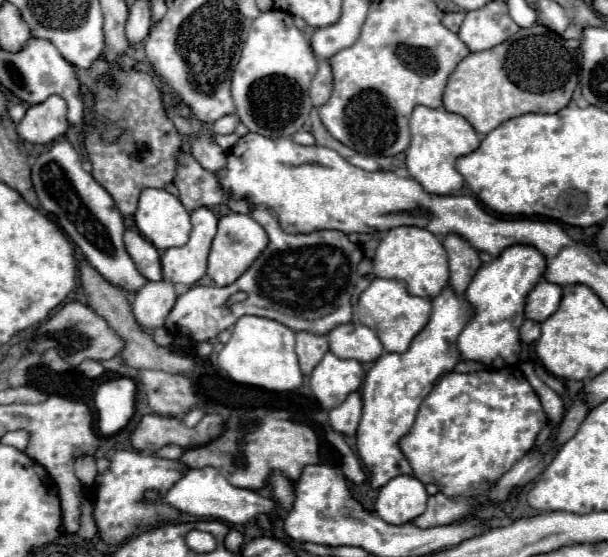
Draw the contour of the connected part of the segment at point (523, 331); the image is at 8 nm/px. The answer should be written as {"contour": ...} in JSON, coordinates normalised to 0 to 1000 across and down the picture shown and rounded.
{"contour":[[[865,573],[855,587],[855,609],[862,616],[878,616],[885,605],[888,605],[888,580]]]}

